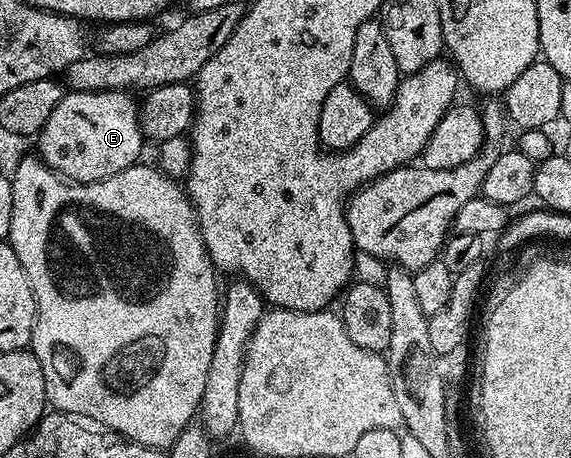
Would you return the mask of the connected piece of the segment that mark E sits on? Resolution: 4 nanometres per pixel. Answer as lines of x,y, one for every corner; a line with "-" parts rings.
66,91
61,101
51,111
46,124
35,136
36,151
43,163
64,179
79,184
93,184
119,174
125,168
142,159
141,123
137,121
138,101
132,100
129,92
74,92

